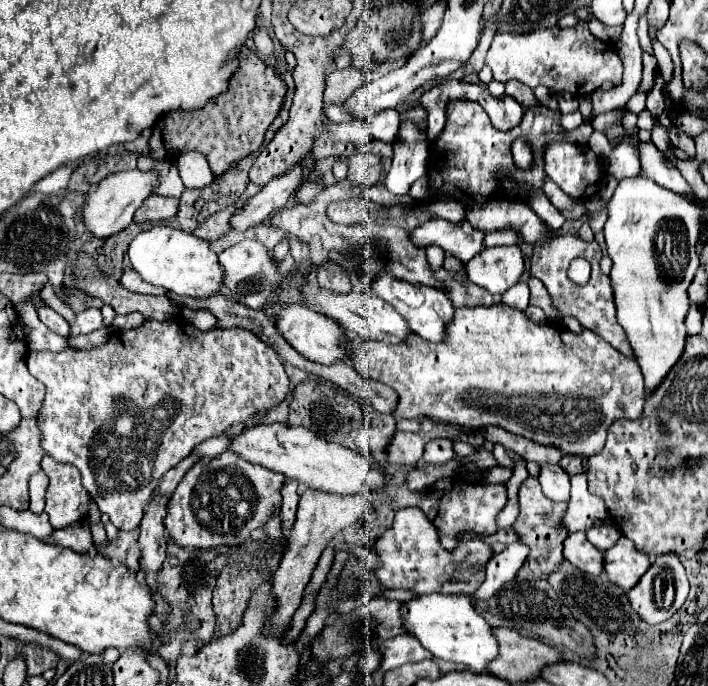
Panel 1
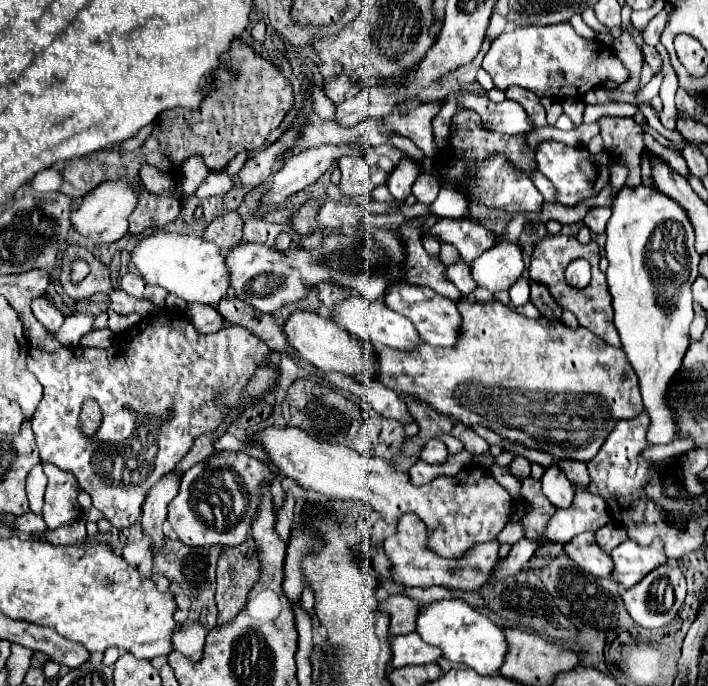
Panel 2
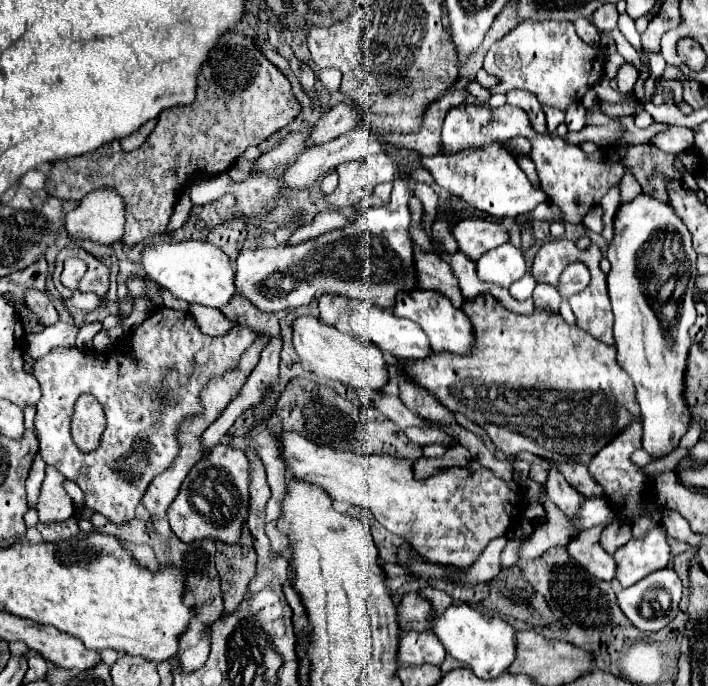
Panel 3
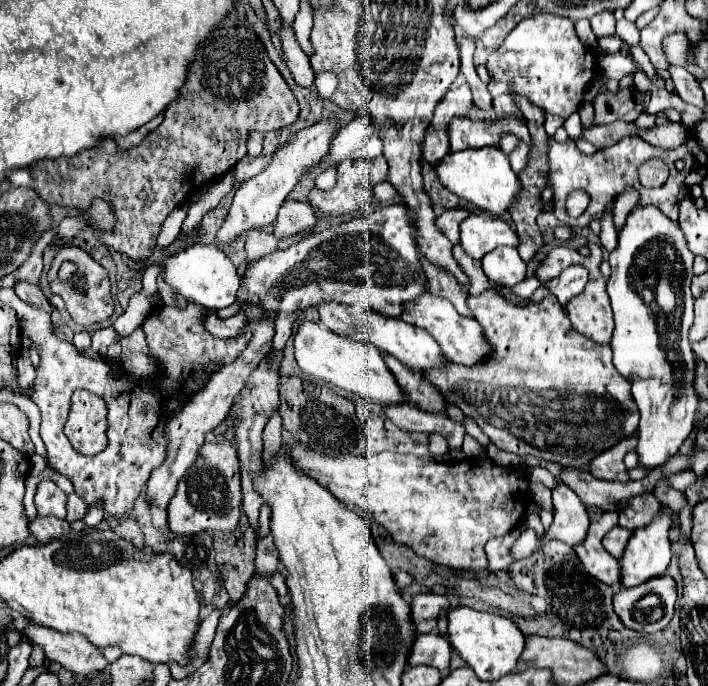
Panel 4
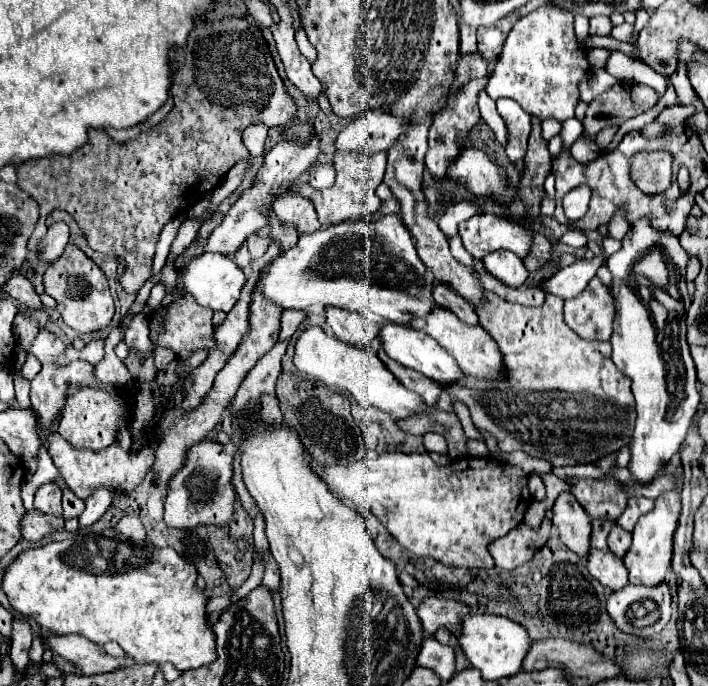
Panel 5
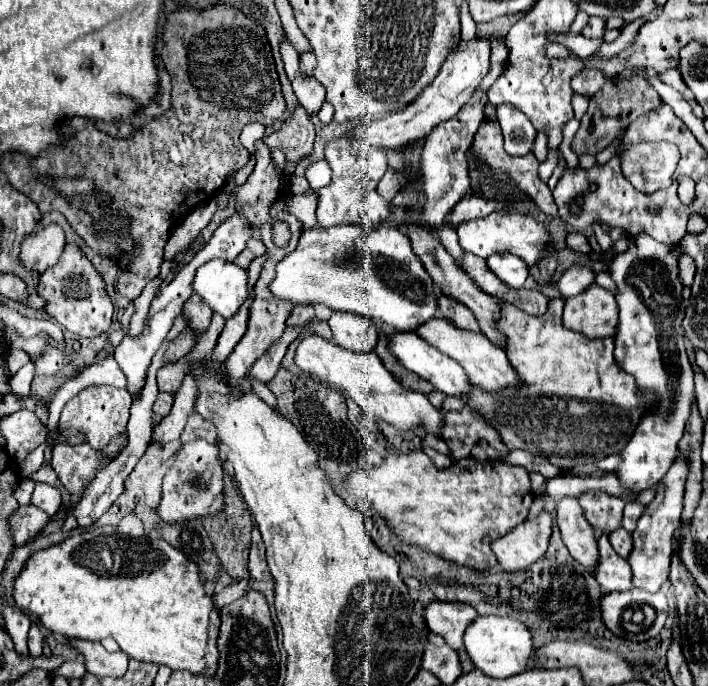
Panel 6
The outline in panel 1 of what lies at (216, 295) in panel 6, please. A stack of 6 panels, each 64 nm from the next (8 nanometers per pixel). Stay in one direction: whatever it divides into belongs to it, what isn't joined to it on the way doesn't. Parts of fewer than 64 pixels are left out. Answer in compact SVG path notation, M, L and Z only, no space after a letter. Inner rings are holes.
M154 224L150 230L142 230L128 246L128 256L132 268L150 284L164 286L170 292L180 296L210 296L222 288L222 268L218 264L216 252L210 250L210 244L190 232L172 228L166 224Z

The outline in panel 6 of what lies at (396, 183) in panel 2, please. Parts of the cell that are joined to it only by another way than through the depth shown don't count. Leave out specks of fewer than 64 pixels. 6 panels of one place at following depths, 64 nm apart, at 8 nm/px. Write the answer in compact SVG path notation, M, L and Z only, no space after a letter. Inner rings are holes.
M388 222L380 224L370 234L366 234L364 228L356 224L342 224L332 228L314 226L304 230L296 250L276 264L276 278L268 288L278 300L286 300L290 304L326 304L332 310L356 312L372 320L382 318L386 324L400 332L412 332L436 314L436 292L432 278L412 252L410 238Z

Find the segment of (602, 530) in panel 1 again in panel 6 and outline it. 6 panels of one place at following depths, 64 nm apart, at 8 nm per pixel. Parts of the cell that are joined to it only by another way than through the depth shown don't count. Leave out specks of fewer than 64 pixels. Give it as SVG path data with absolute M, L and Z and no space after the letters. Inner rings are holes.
M618 528L618 530L614 530L608 538L610 538L612 548L614 548L622 558L628 558L628 554L630 554L630 550L632 550L632 534L626 532L624 528Z

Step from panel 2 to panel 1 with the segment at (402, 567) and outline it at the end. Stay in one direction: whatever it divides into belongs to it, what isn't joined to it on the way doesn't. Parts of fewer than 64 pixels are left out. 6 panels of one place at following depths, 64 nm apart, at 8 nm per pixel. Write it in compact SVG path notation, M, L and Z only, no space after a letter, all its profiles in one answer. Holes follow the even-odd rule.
M410 506L400 508L390 530L376 540L376 556L380 566L375 575L378 584L386 590L402 588L414 594L444 590L446 594L474 594L484 582L484 564L488 562L488 556L492 556L492 550L480 540L462 542L456 550L442 548L436 526L420 508Z

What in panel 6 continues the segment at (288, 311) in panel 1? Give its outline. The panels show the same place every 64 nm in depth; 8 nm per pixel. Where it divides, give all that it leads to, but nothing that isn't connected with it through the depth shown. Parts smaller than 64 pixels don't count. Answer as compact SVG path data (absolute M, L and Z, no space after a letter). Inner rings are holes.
M308 334L302 338L296 350L296 366L310 374L312 378L320 380L322 384L328 386L338 386L340 390L346 392L366 414L372 414L388 424L392 424L400 432L412 432L416 426L424 426L426 434L438 434L440 436L440 426L442 426L442 412L436 410L428 398L416 390L404 388L382 364L382 360L374 354L362 354L362 352L352 352L342 346L332 344L330 340L318 336L318 334Z

